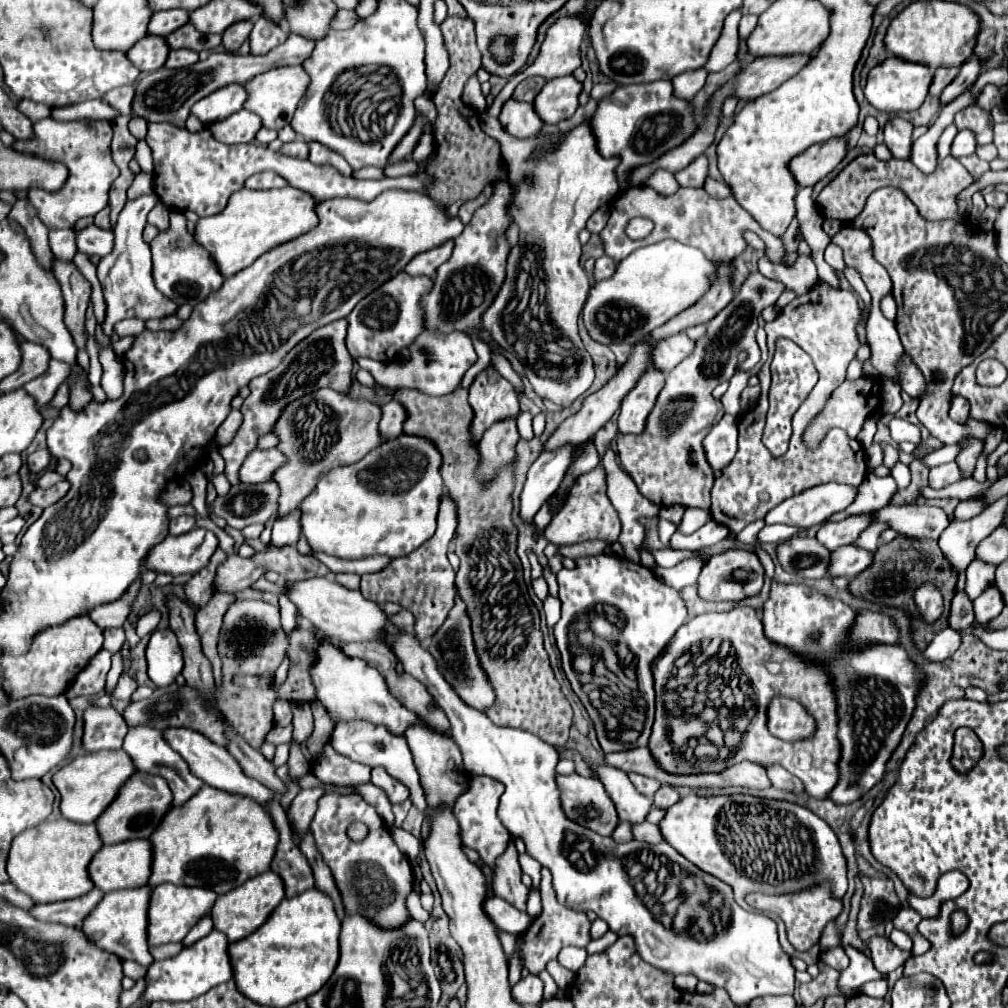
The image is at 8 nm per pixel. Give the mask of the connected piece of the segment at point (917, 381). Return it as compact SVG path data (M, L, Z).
M904 352L900 358L900 376L902 376L902 390L908 396L920 400L926 394L926 380L924 380L920 368L914 366L908 352Z

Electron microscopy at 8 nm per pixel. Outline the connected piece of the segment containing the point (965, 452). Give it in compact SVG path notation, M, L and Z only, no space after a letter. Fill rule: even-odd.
M962 438L958 442L958 446L960 446L960 452L956 456L956 462L962 470L962 480L966 480L966 478L972 478L972 474L974 474L976 462L978 462L980 454L984 452L984 442L976 440L976 438Z

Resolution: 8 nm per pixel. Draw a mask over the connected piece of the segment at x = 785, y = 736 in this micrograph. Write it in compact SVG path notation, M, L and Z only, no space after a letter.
M774 698L768 706L768 730L782 740L802 740L814 732L814 718L790 698Z

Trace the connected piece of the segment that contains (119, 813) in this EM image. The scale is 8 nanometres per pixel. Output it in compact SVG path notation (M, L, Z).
M136 772L118 790L118 796L114 798L114 802L94 822L102 844L118 844L134 838L148 838L158 826L158 822L162 820L162 816L166 814L166 810L170 808L170 804L172 804L172 794L164 778Z

